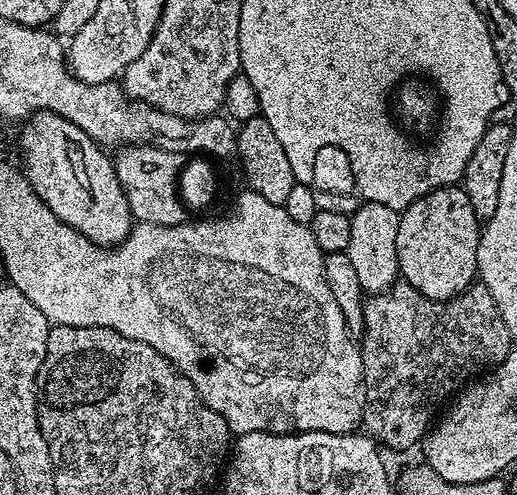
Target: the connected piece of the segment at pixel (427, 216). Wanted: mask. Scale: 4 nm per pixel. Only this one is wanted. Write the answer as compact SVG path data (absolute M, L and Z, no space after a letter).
M461 185L433 190L428 196L416 200L407 210L401 211L396 232L396 260L399 275L408 284L412 284L416 292L428 296L428 300L447 302L457 294L462 294L476 281L479 233L480 224L476 220L476 212L472 212L472 203L462 191Z

